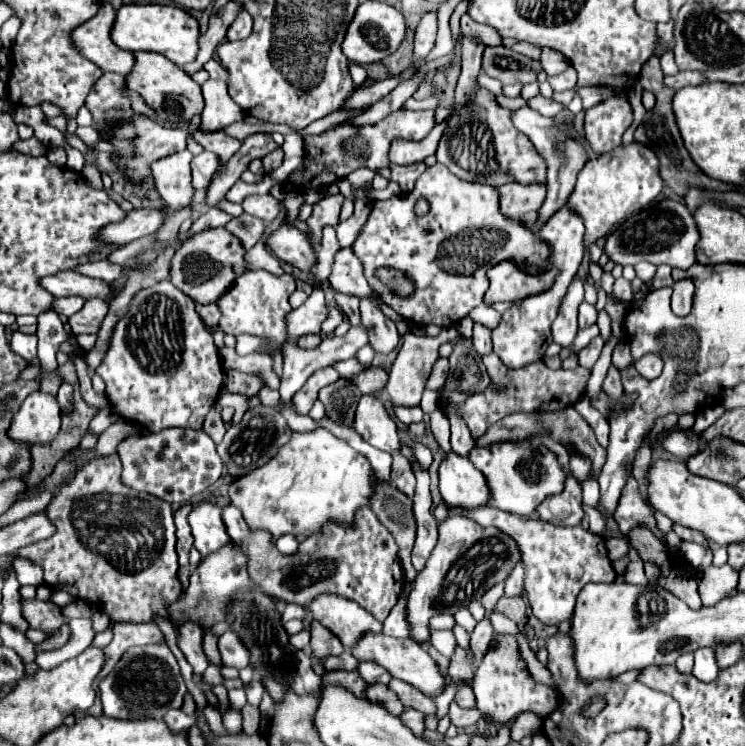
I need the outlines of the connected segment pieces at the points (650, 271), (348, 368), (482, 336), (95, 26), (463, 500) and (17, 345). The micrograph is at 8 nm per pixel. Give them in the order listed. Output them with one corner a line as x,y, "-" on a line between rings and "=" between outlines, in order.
641,262
641,264
635,266
635,270
637,270
637,276
639,276
645,284
649,284
649,282
653,280
653,276
655,276
657,266
653,266
653,264
649,264
649,262
=
351,358
351,360
343,360
343,362
337,362
335,368
339,370
341,376
355,376
355,374
361,374
365,372
369,366
363,366
359,360
=
475,324
473,326
473,344
475,344
475,348
477,348
477,352
479,354
489,354
491,352
491,330
487,328
487,326
483,326
483,324
=
105,2
101,10
77,30
73,30
73,42
79,52
95,62
103,72
117,72
127,76
133,68
135,54
121,50
111,40
111,28
115,22
115,8
=
449,454
439,466
439,488
443,500
453,508
473,510
487,504
489,486
485,476
457,454
=
17,330
17,332
13,332
9,346
15,354
23,356
29,362
33,362
37,356
37,336
35,334
23,334

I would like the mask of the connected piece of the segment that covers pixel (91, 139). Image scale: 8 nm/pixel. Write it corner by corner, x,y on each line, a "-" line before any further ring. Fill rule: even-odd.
78,127
76,135
89,147
97,142
99,134
93,127

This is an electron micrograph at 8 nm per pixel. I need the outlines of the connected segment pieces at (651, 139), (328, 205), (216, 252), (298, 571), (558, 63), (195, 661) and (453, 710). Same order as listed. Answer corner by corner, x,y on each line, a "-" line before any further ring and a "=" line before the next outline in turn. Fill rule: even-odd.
653,56
649,58
649,62
645,62
645,66
641,68
641,74
639,74
639,82
645,90
651,90
657,98
655,106
651,110
647,110
645,118
641,120
641,124
637,126
635,130
635,140
647,148
651,148
657,158
659,158
659,174
663,178
663,182
679,196
685,194
685,190
689,186
701,186
701,188
713,188
713,190
729,190
729,184
723,184
719,180
713,180
709,178
707,174
703,174
691,160
689,152
685,150
683,146
683,140
681,140
681,134
679,134
679,128
675,124
675,116
673,116
673,108
671,108
671,100
673,100
673,94
675,90
665,86
663,84
663,70
659,66
659,58
=
335,194
335,196
327,196
319,200
317,204
313,204
313,214
309,216
307,224
311,232
311,244
315,248
321,244
321,228
327,224
331,226
339,224
339,212
341,212
343,200
345,200
343,194
=
211,228
195,234
177,248
171,262
171,282
199,304
215,304
217,298
221,298
221,294
225,294
225,290
233,286
235,278
239,278
245,270
245,248
239,238
229,234
225,228
=
233,504
223,508
223,522
229,538
245,546
245,554
249,556
249,574
257,584
261,584
265,594
301,606
307,606
319,594
337,594
357,602
379,622
389,616
389,610
399,600
405,576
399,564
397,544
369,506
357,510
353,526
325,526
323,534
305,538
299,552
291,556
283,556
265,530
251,532
241,516
241,510
=
543,48
541,64
543,64
543,70
547,72
547,76
561,74
561,72
565,72
569,68
569,60
565,56
561,56
559,52
549,50
549,48
=
185,622
181,628
177,628
177,644
193,666
193,672
203,674
209,666
209,660
203,652
203,628
193,622
=
451,702
451,708
449,708
449,718
451,718
451,724
455,724
457,728
471,728
477,724
477,720
481,718
479,710
463,710
457,706
457,702

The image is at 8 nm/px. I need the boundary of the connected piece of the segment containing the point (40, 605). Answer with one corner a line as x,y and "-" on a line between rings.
21,600
21,614
29,622
31,628
45,630
47,634
53,634
59,626
63,626
65,618
57,604
53,602
41,602
41,600

